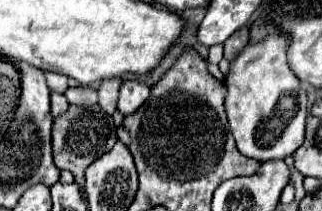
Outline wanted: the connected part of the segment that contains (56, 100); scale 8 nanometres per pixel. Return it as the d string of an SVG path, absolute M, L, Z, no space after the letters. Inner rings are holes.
M51 93L51 115L53 117L57 117L57 115L61 115L65 109L67 109L67 99L65 99L65 95L59 95L59 93Z

